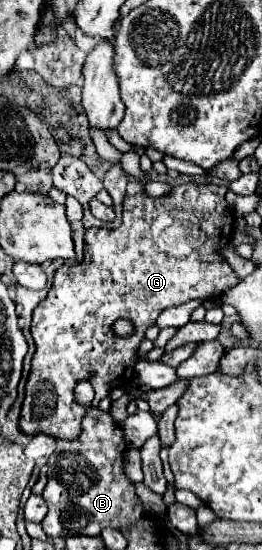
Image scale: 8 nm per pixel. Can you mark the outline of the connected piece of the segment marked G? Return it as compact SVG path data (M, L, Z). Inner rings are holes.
M184 183L172 189L172 193L150 199L144 193L126 197L124 199L124 219L118 229L88 229L86 231L86 247L84 247L84 261L74 267L60 267L54 273L54 283L48 291L48 297L34 309L32 315L32 339L36 343L36 353L32 359L32 369L26 383L26 399L20 413L20 429L26 435L50 435L54 439L68 439L74 441L74 437L80 437L82 433L82 419L88 413L88 407L82 407L74 401L74 387L80 381L90 381L96 397L92 407L96 409L98 403L108 397L112 387L124 387L130 383L130 379L136 379L136 373L132 373L132 365L138 363L138 347L144 339L144 333L150 325L156 323L158 315L176 305L184 305L192 299L200 301L212 301L218 299L230 285L238 283L238 275L234 269L216 255L218 247L224 247L232 241L234 231L234 215L228 211L228 205L224 201L226 187L218 185L194 185ZM160 213L172 213L182 221L192 221L200 227L200 245L198 249L184 259L178 259L158 247L154 241L154 221ZM118 319L128 319L134 325L134 333L126 337L118 337L114 333L114 323Z

